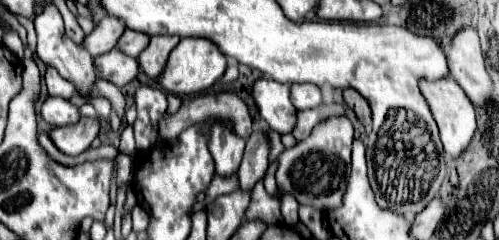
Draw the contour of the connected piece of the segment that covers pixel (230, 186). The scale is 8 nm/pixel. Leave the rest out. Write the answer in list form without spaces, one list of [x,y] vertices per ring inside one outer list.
[[[214,175],[208,191],[206,191],[206,201],[214,201],[220,195],[226,195],[239,189],[239,182],[237,176],[231,175],[230,179],[224,179],[220,175]]]

